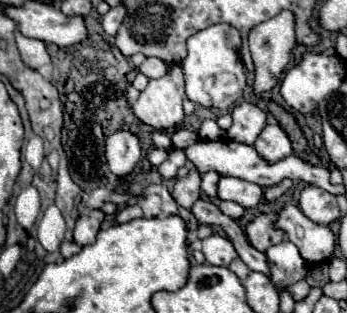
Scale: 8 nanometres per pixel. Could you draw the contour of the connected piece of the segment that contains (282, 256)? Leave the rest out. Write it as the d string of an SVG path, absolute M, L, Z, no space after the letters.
M289 241L273 245L265 255L269 259L271 281L275 285L291 285L307 275L307 263L301 259L299 249Z

